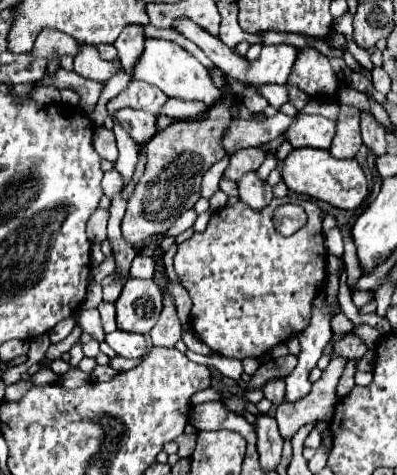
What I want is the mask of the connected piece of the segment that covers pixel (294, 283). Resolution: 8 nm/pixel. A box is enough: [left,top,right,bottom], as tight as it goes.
[174,195,326,359]

